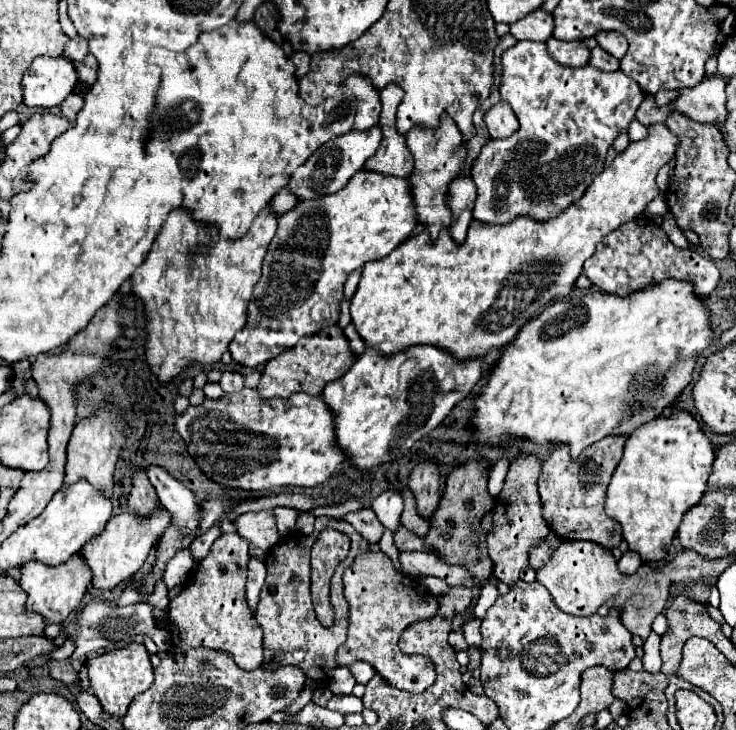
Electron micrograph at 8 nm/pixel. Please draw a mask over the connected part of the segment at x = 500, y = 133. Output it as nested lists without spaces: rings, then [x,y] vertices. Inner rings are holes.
[[[498,102],[484,114],[484,122],[490,138],[508,138],[518,130],[518,120],[512,108],[504,102]]]

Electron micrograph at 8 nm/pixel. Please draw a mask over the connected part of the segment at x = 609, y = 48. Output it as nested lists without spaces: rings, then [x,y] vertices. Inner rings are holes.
[[[598,32],[596,34],[596,42],[598,42],[598,46],[602,46],[608,54],[612,54],[618,60],[628,50],[628,40],[620,32]]]

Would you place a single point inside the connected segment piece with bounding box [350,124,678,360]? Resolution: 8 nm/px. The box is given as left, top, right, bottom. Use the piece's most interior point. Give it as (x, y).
(469, 299)

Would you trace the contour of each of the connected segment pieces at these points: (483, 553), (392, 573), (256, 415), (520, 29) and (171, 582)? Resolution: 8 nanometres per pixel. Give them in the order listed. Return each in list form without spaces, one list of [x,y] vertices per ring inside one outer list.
[[[468,462],[466,466],[454,468],[446,480],[446,492],[440,500],[438,510],[432,516],[428,538],[424,540],[428,546],[440,550],[440,558],[446,564],[466,566],[478,586],[482,586],[484,578],[492,574],[492,560],[486,550],[486,534],[492,524],[496,500],[486,492],[488,468],[480,462]]]
[[[366,552],[358,560],[354,560],[352,568],[346,570],[344,584],[346,600],[350,602],[350,626],[348,640],[336,654],[338,664],[346,666],[356,660],[364,660],[384,678],[384,682],[388,682],[388,686],[412,694],[420,694],[428,686],[432,686],[436,680],[434,664],[420,654],[404,654],[398,648],[398,640],[400,632],[404,632],[410,624],[436,616],[436,598],[432,594],[426,594],[410,576],[396,572],[384,552]]]
[[[244,388],[240,394],[224,396],[222,400],[204,400],[200,406],[190,406],[186,414],[176,416],[176,430],[188,446],[188,454],[198,468],[216,484],[232,490],[276,490],[282,486],[314,488],[322,484],[342,462],[344,452],[336,446],[334,416],[320,396],[292,394],[288,400],[260,400],[256,390]]]
[[[536,10],[510,26],[510,34],[516,40],[546,42],[552,36],[552,30],[554,30],[552,14],[544,12],[544,10]]]
[[[190,546],[182,548],[180,552],[176,552],[176,556],[168,562],[168,568],[164,572],[164,582],[168,584],[168,588],[184,584],[186,578],[196,570],[198,562],[200,560],[194,558],[194,554],[190,552]]]

